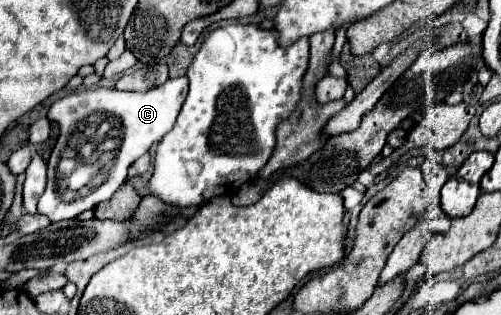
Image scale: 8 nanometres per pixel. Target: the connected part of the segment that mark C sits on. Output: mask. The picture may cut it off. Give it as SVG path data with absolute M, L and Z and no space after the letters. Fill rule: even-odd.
M178 77L178 79L168 79L164 85L152 87L148 91L118 91L118 89L98 87L98 89L86 89L86 91L72 93L72 95L66 95L62 99L56 99L52 103L50 111L48 111L48 119L58 123L60 135L58 135L58 143L54 145L54 151L48 159L48 185L46 185L46 191L40 195L38 213L46 215L50 221L76 219L82 211L94 209L96 205L108 201L118 191L118 187L124 185L126 175L128 175L128 167L174 127L174 121L180 113L184 99L186 99L186 93L188 93L188 81L186 81L186 77ZM98 113L106 113L108 117L112 117L112 139L118 139L118 131L122 133L120 135L120 151L114 159L112 169L108 171L108 179L102 185L90 189L82 197L78 195L72 201L62 201L62 195L58 193L58 187L56 187L56 167L58 167L60 155L66 147L68 137L74 133L76 125L80 121L84 121L88 115L98 115Z

